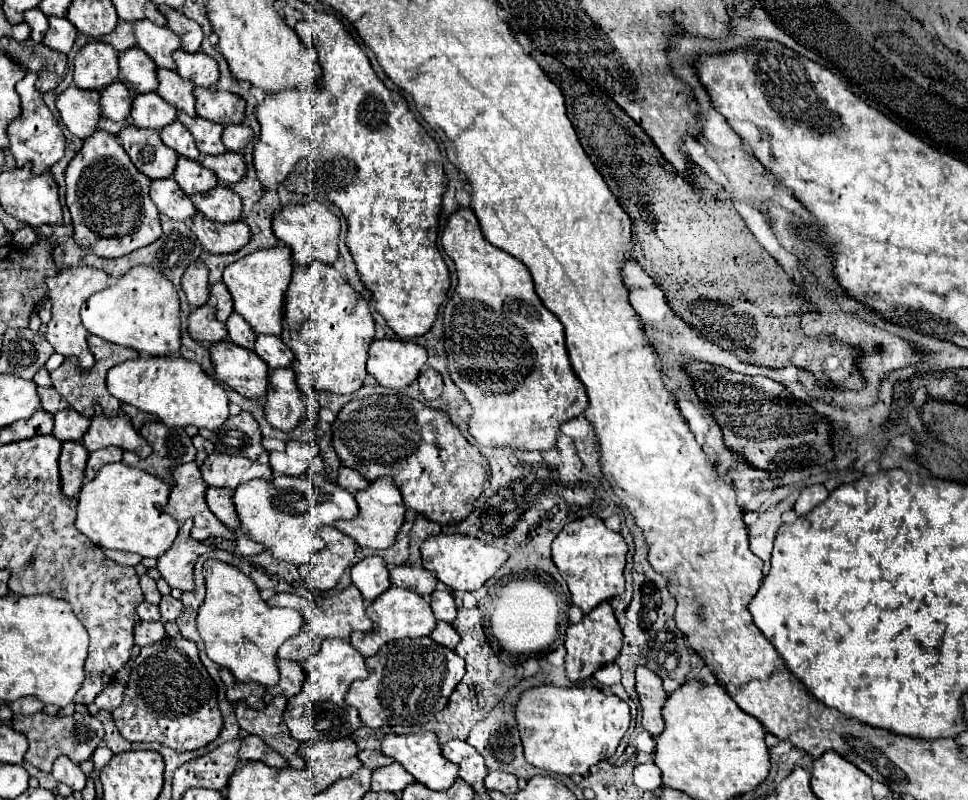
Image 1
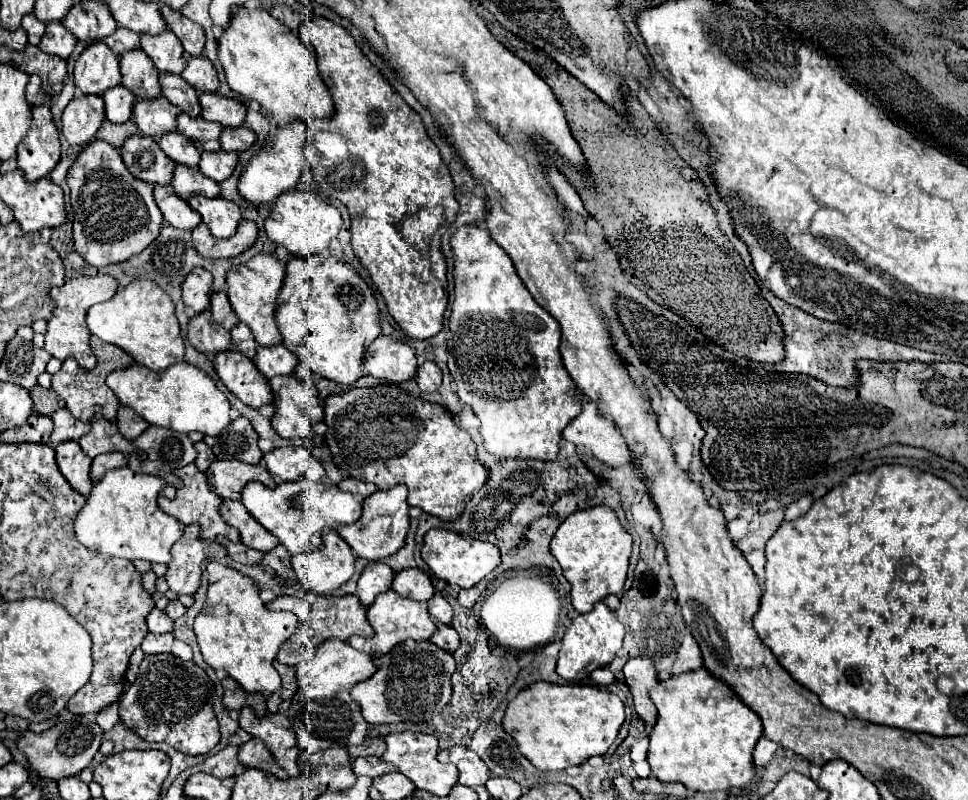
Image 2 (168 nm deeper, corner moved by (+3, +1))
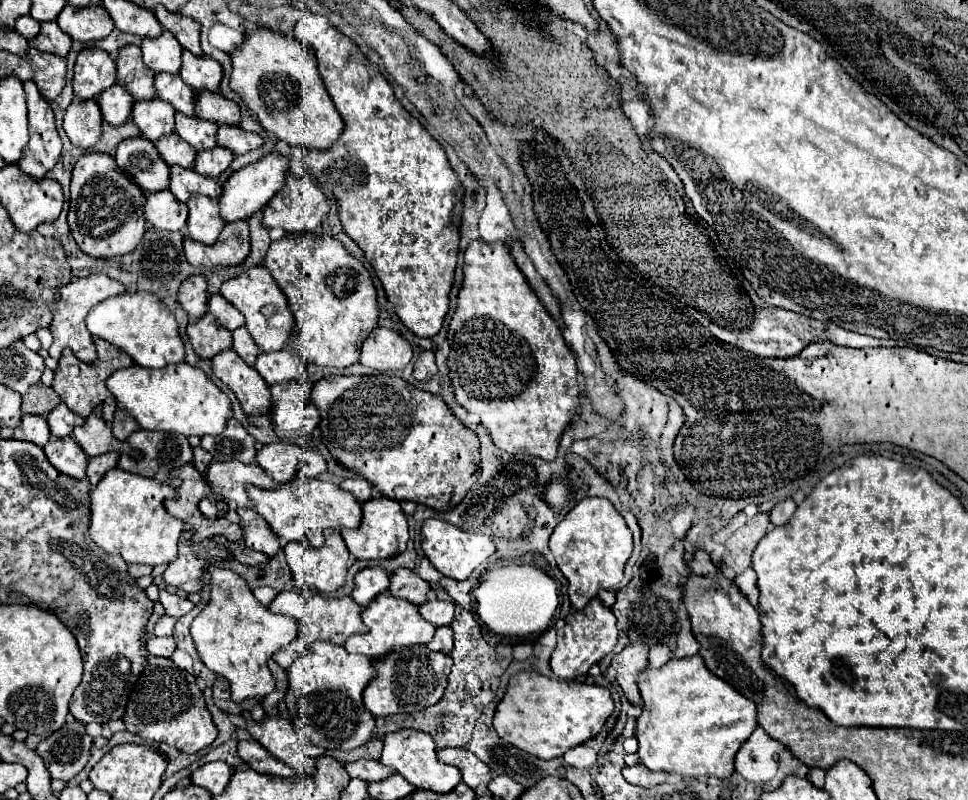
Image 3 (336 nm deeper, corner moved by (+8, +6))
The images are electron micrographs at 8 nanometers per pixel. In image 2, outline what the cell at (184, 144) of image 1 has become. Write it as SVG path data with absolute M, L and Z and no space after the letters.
M169 131L167 135L163 135L159 139L159 145L167 155L171 155L171 159L175 163L181 163L181 165L187 165L187 167L197 167L199 165L201 151L183 133Z

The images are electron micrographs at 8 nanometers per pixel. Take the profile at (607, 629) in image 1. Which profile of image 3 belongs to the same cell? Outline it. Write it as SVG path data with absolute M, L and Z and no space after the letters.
M592 598L586 608L576 610L566 616L566 624L558 628L558 646L552 652L550 668L556 678L574 680L590 670L592 664L600 662L606 654L612 652L616 646L618 630L616 630L616 616L610 608L606 608L598 598Z

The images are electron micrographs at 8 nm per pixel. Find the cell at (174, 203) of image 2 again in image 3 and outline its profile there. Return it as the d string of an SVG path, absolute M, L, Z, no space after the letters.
M170 190L152 192L146 194L146 206L144 206L144 218L148 224L152 224L158 230L176 232L186 226L188 208L186 204L180 204Z

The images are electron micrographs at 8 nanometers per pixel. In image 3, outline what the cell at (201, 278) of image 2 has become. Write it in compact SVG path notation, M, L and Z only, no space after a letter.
M202 274L192 276L182 282L178 292L178 302L190 316L190 320L198 320L206 314L208 308L208 290L206 290L206 278Z

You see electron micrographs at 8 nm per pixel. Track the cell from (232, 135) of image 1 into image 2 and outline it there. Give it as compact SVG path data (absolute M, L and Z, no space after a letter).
M225 127L221 133L221 149L241 153L255 143L255 133L249 127Z

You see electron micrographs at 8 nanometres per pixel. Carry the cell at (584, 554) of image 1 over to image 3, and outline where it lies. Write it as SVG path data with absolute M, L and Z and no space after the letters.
M584 498L554 528L550 550L568 580L572 606L582 610L600 590L610 590L624 578L624 564L632 554L632 532L606 498Z

